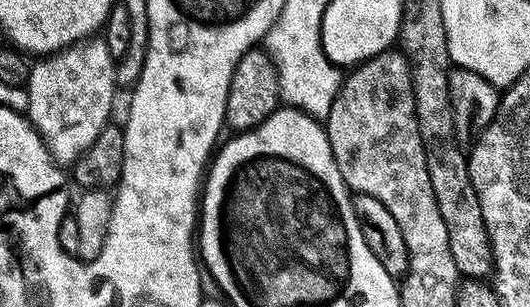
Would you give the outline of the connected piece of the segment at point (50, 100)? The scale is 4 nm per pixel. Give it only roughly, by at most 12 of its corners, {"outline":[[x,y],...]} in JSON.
{"outline":[[103,38],[32,67],[26,115],[60,165],[112,123]]}

